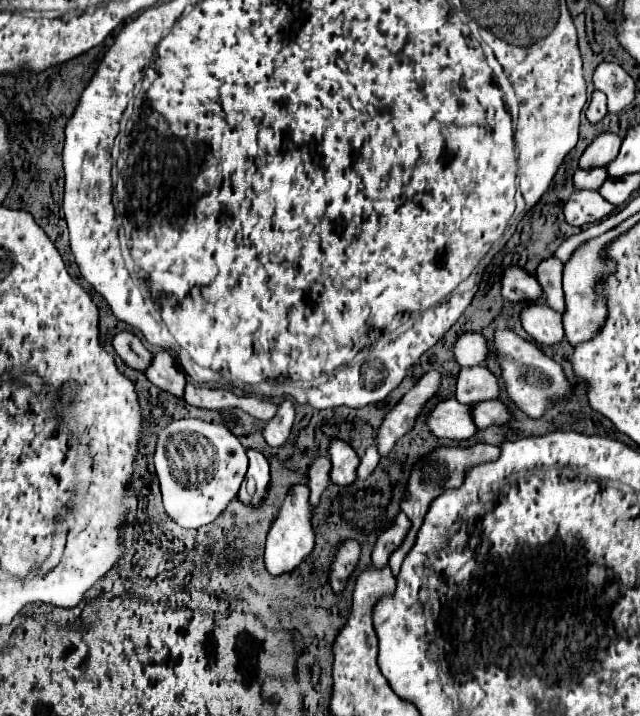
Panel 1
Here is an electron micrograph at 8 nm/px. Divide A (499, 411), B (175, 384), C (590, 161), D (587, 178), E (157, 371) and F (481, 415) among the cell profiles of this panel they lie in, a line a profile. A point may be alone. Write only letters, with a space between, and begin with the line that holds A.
A F
B E
C
D

